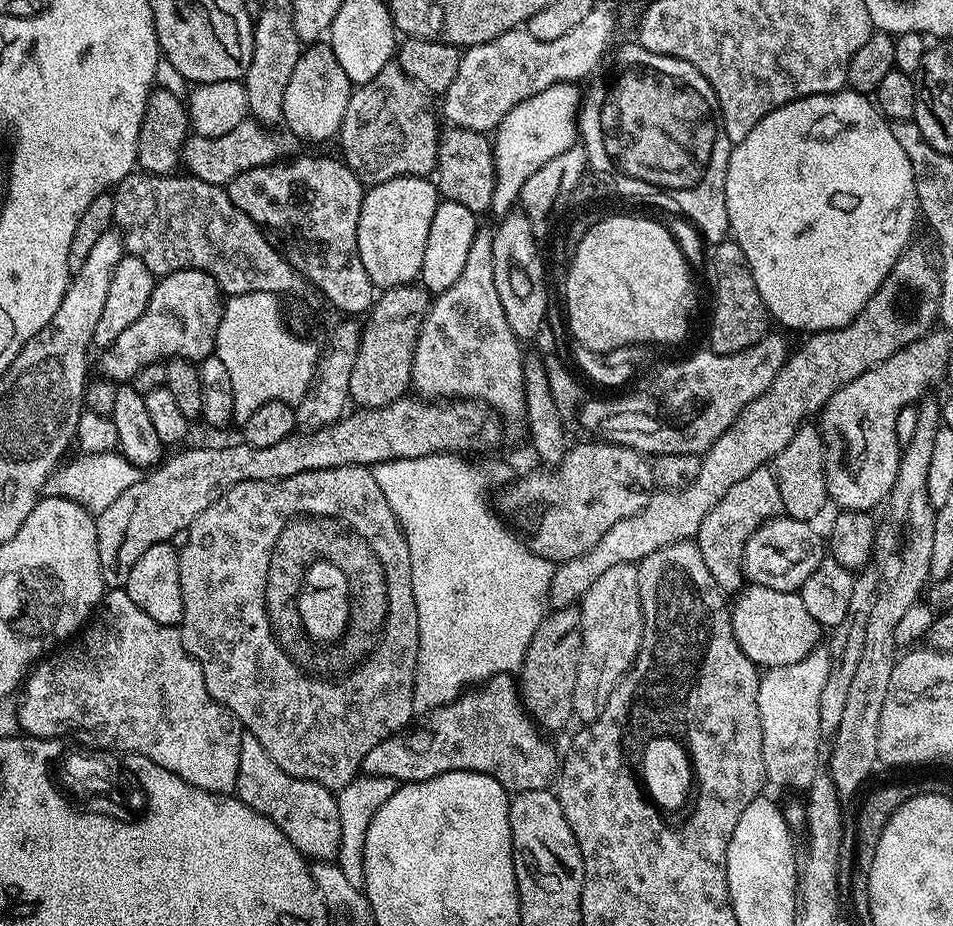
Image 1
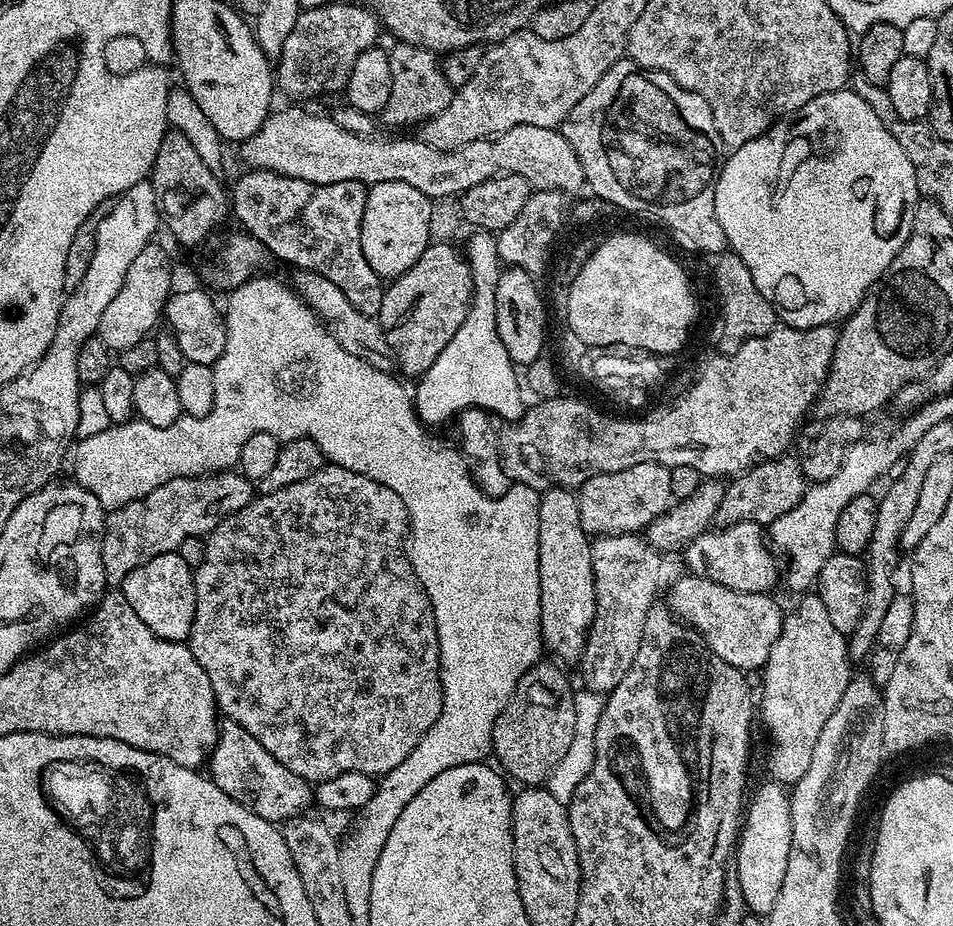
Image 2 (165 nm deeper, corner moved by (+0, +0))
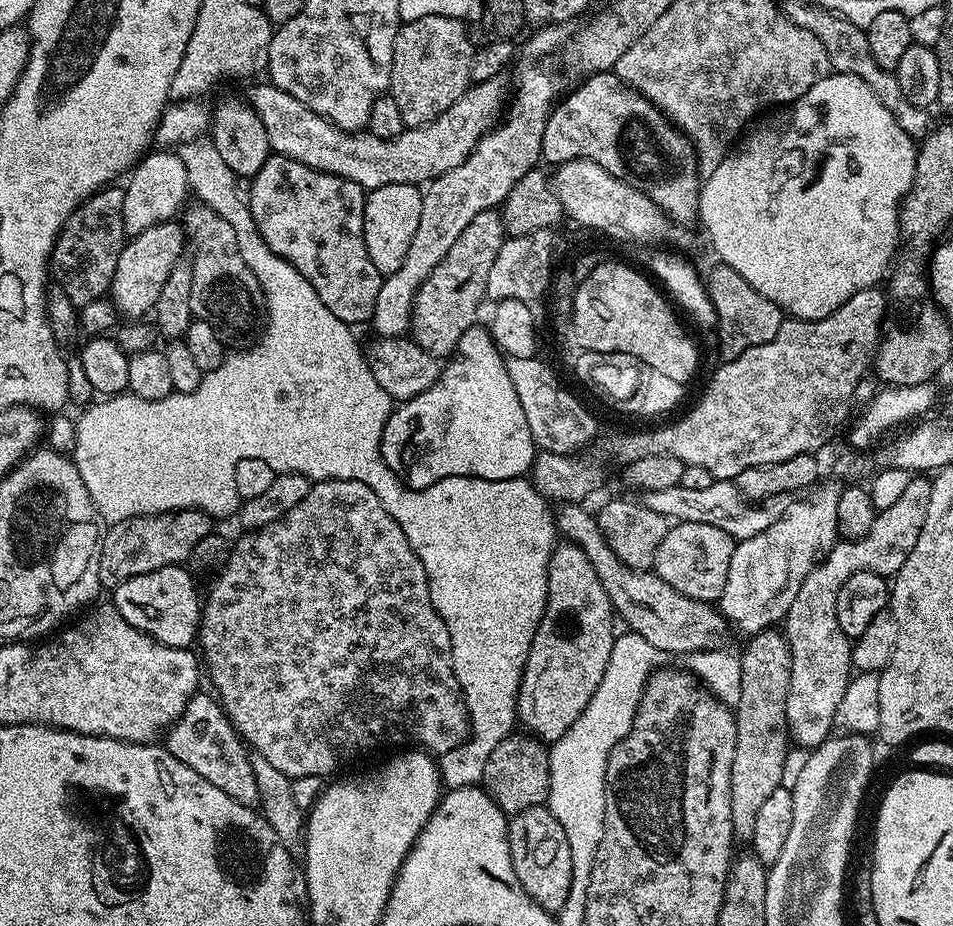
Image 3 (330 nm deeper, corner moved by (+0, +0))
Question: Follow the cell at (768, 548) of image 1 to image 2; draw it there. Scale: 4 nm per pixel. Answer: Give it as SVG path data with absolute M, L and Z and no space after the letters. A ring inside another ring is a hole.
M738 522L703 532L686 545L682 555L691 575L704 576L730 590L767 593L782 576L781 569L776 569L777 557L766 539L765 529L754 522Z

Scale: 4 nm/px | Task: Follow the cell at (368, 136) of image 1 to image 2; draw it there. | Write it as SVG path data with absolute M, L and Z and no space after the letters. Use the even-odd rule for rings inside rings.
M396 42L393 45L393 48L387 49L390 74L392 75L390 102L386 102L382 119L386 123L400 128L396 130L404 130L407 129L404 128L407 124L420 126L431 116L442 114L442 110L446 110L446 106L450 106L454 89L452 83L446 78L437 53L413 44Z

